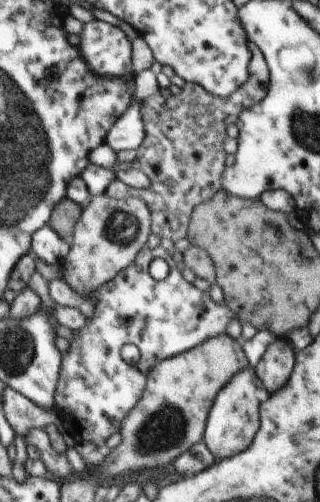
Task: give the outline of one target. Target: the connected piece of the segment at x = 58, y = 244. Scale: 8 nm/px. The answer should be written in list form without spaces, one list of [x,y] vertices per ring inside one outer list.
[[[48,224],[38,229],[31,240],[31,250],[36,258],[48,265],[64,262],[69,253],[70,241],[60,235]]]

